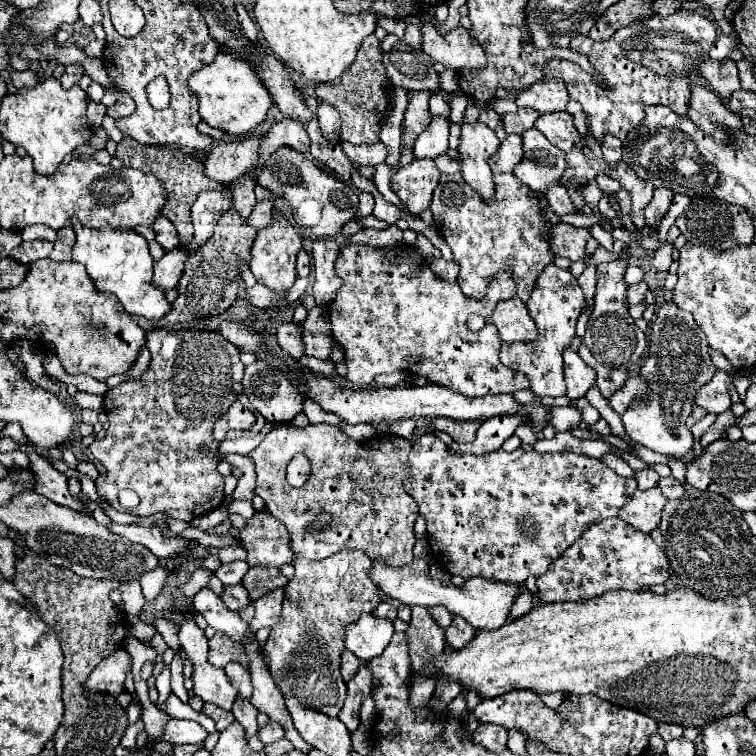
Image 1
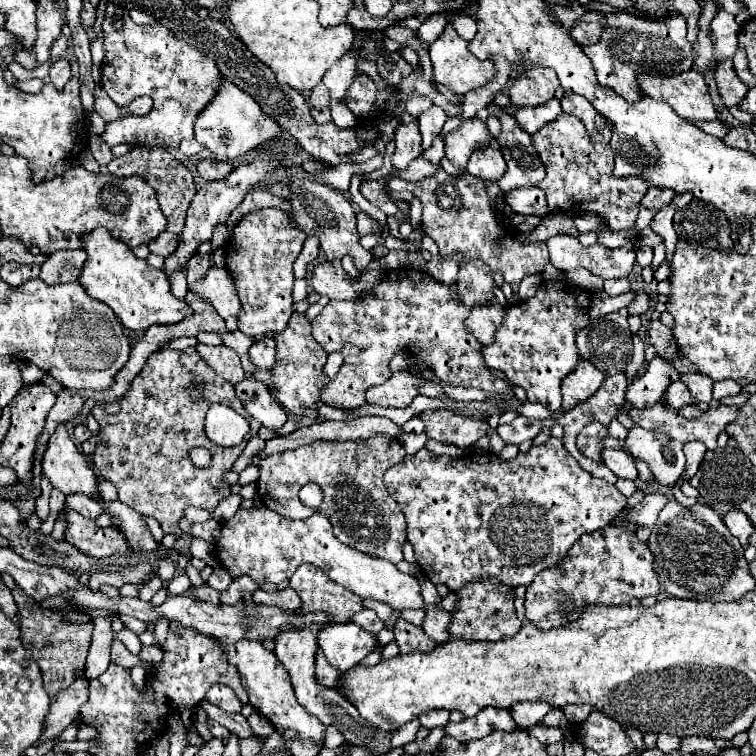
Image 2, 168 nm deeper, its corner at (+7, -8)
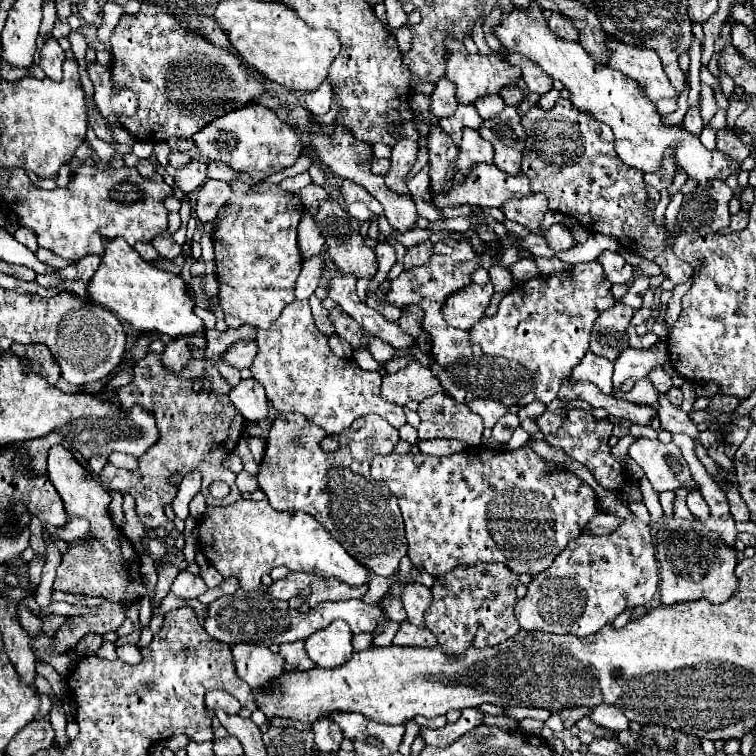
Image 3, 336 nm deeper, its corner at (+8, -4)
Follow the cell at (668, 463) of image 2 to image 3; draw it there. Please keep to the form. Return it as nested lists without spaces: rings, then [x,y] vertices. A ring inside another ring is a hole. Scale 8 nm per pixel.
[[[639,438],[629,448],[629,456],[643,468],[647,480],[657,492],[675,492],[679,488],[687,488],[689,492],[699,490],[681,450],[673,442],[663,444],[659,440]]]

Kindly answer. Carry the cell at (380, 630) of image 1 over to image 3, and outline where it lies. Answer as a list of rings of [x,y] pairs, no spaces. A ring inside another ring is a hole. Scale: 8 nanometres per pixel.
[[[335,620],[305,640],[305,652],[317,666],[335,668],[351,658],[351,638],[353,634],[349,626],[343,620]]]

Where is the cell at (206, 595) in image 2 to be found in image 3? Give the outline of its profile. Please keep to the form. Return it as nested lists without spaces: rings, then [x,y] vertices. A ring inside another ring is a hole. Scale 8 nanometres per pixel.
[[[181,570],[179,576],[175,578],[173,586],[171,586],[171,592],[173,592],[177,598],[183,598],[183,600],[199,598],[201,594],[207,592],[207,584],[205,584],[199,576],[195,576],[195,574],[187,572],[187,570]]]

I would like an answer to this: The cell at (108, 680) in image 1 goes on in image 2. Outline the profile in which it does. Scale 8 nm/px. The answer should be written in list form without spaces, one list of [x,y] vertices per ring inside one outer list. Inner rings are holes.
[[[82,676],[78,678],[70,688],[62,690],[56,698],[56,702],[50,706],[50,714],[46,718],[46,730],[42,738],[36,742],[36,746],[44,740],[56,738],[70,722],[80,714],[80,706],[88,702],[88,678]]]

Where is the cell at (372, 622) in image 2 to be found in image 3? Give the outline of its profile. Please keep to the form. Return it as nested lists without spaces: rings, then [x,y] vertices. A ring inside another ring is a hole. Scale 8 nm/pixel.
[[[259,588],[255,592],[237,590],[231,596],[223,596],[217,602],[211,602],[209,618],[205,620],[205,630],[211,634],[211,638],[223,642],[223,644],[259,644],[259,646],[271,646],[271,644],[283,644],[283,642],[297,642],[307,640],[311,634],[315,634],[319,628],[329,626],[333,620],[343,620],[351,626],[353,634],[361,632],[375,632],[381,620],[379,608],[375,604],[363,604],[361,600],[347,600],[347,602],[319,602],[319,606],[311,608],[309,612],[297,612],[283,600],[271,598],[265,588]]]

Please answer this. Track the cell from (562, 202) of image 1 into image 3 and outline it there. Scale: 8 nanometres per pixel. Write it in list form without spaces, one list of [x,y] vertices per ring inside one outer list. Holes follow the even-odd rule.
[[[475,164],[467,174],[465,174],[465,180],[463,182],[457,182],[453,178],[453,188],[449,192],[439,192],[435,194],[431,190],[429,194],[429,200],[435,208],[443,208],[443,206],[461,206],[461,204],[469,204],[469,206],[501,206],[505,204],[507,200],[511,198],[523,198],[531,194],[531,188],[529,188],[529,180],[525,174],[517,174],[517,176],[511,176],[511,174],[503,174],[503,170],[495,168],[493,164]]]

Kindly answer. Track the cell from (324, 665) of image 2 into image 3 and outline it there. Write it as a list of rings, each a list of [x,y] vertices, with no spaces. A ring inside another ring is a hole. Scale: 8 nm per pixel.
[[[295,642],[295,644],[281,644],[279,646],[279,654],[285,660],[285,670],[307,670],[313,668],[313,660],[309,660],[309,656],[305,654],[305,642]]]

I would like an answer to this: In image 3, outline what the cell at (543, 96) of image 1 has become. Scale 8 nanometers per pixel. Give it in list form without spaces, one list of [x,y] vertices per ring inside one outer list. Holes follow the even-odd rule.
[[[507,54],[505,60],[511,64],[511,66],[519,66],[521,68],[521,76],[529,88],[529,92],[537,92],[537,94],[547,94],[551,88],[553,88],[553,78],[549,74],[543,72],[541,66],[537,66],[535,62],[531,62],[529,58],[523,56],[523,54]]]

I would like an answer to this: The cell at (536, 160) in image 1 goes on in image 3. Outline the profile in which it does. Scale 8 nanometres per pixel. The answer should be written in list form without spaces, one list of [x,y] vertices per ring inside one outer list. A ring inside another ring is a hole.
[[[505,106],[493,118],[483,120],[477,130],[481,138],[489,140],[495,150],[493,164],[507,174],[517,174],[521,170],[521,158],[525,150],[525,130],[519,122],[519,112],[513,106]]]

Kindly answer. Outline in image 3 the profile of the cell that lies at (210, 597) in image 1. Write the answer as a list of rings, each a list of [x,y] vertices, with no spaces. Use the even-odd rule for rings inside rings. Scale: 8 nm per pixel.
[[[235,644],[233,664],[239,678],[243,678],[251,688],[265,686],[285,672],[285,660],[257,644]]]

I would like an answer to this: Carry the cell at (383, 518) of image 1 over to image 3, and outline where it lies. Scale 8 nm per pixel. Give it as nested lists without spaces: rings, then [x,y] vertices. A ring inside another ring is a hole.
[[[281,412],[273,420],[270,433],[277,440],[267,442],[257,476],[259,488],[265,492],[269,504],[275,510],[303,510],[315,516],[315,520],[319,520],[359,564],[367,566],[367,570],[379,576],[395,574],[401,558],[407,554],[401,510],[387,486],[371,478],[369,464],[373,456],[393,452],[393,446],[399,442],[397,428],[375,414],[359,418],[359,422],[353,422],[343,434],[333,436],[341,444],[337,452],[323,452],[319,448],[327,432],[311,426],[301,414]],[[274,428],[281,430],[274,432]],[[293,428],[297,428],[297,442],[291,444],[289,440],[295,438]]]

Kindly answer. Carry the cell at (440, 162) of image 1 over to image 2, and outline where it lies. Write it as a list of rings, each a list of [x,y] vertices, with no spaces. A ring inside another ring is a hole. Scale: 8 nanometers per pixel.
[[[420,156],[420,158],[412,160],[406,170],[394,170],[392,174],[400,176],[404,180],[410,180],[410,182],[418,182],[418,180],[424,180],[424,178],[436,174],[436,170],[440,170],[438,164],[432,164],[430,160],[426,160],[424,156]]]

